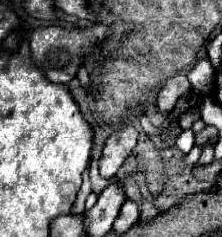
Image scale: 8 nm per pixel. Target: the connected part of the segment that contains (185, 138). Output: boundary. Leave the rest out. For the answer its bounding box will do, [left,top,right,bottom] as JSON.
[177,128,195,152]

